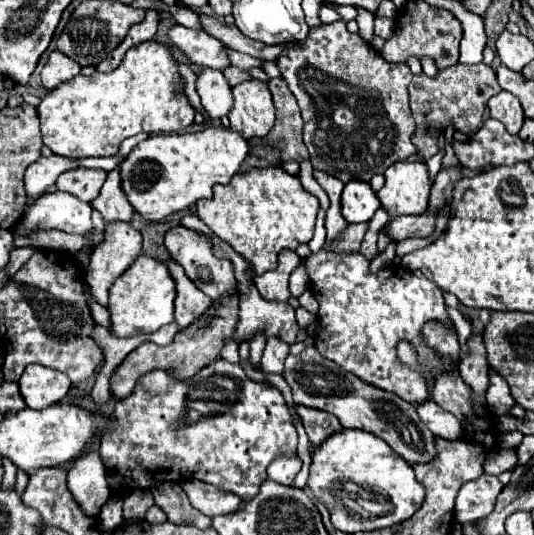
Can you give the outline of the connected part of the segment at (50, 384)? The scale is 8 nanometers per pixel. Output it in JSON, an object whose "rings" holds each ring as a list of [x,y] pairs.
{"rings":[[[42,364],[26,366],[22,378],[18,380],[20,394],[28,408],[42,410],[60,402],[70,390],[70,378],[58,370],[46,368]]]}

